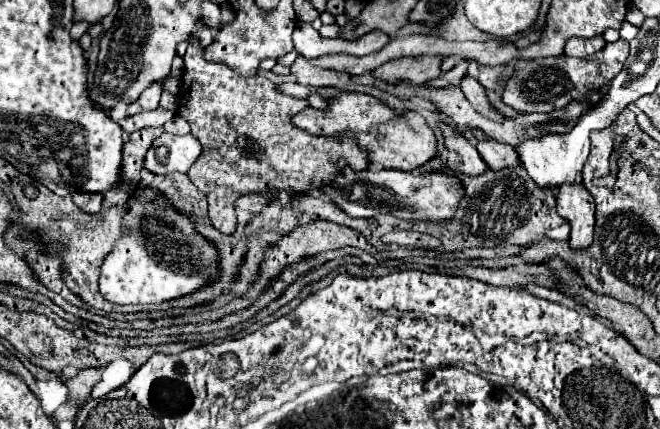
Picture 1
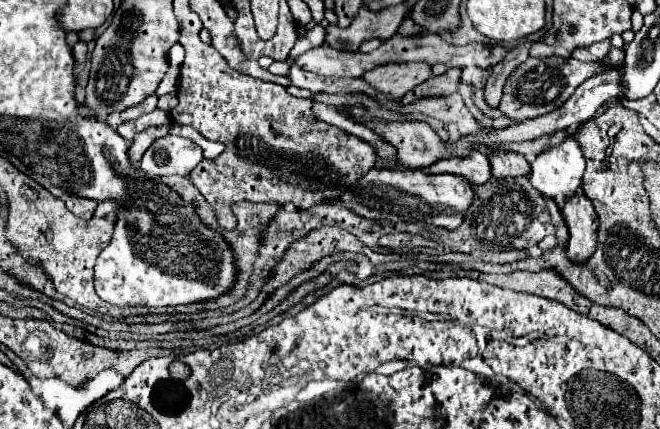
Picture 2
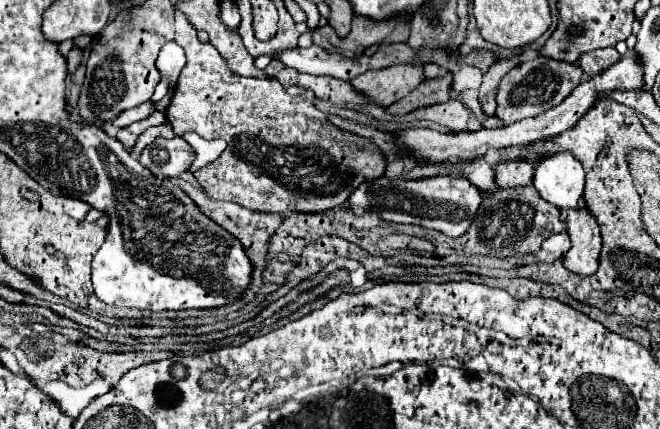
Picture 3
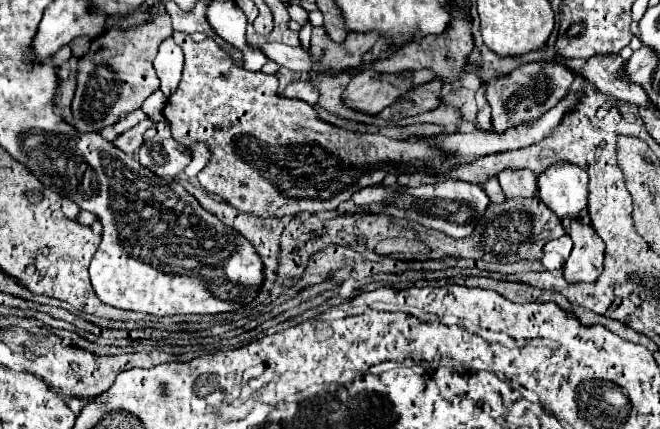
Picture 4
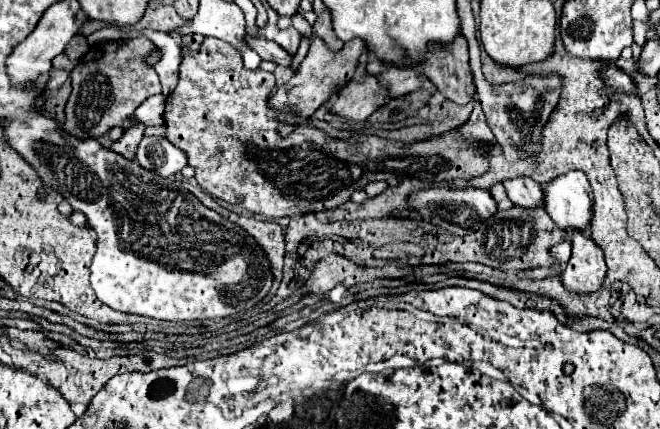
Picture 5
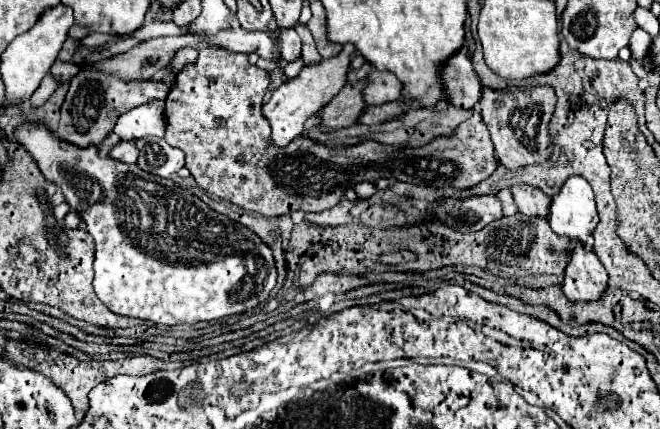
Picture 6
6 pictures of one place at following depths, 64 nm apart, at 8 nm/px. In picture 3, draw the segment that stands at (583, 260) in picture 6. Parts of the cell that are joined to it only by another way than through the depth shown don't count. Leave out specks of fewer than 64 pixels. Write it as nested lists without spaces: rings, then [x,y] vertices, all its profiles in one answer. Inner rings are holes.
[[[588,208],[568,210],[566,228],[572,240],[572,248],[564,256],[564,266],[572,274],[592,276],[592,272],[596,272],[598,268],[600,248],[602,248],[600,228],[594,216],[590,214]]]

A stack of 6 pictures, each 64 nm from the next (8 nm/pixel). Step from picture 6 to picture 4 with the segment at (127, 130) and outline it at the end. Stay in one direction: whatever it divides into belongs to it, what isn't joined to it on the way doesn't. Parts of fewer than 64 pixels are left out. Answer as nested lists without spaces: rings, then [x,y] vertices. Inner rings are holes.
[[[156,90],[152,96],[148,96],[148,98],[144,100],[144,104],[142,104],[140,110],[146,114],[146,118],[150,118],[150,120],[154,120],[154,122],[160,122],[160,120],[164,120],[164,116],[162,116],[164,102],[166,102],[166,98],[164,98],[162,90]]]

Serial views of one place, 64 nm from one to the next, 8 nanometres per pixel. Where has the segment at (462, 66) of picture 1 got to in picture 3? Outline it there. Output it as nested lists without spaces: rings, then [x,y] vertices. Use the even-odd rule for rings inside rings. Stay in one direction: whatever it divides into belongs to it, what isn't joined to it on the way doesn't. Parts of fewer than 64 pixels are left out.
[[[444,74],[434,80],[424,80],[418,88],[414,88],[408,96],[394,102],[390,108],[386,108],[388,114],[408,114],[412,110],[418,110],[422,106],[434,106],[442,104],[450,98],[450,82],[452,74]]]

